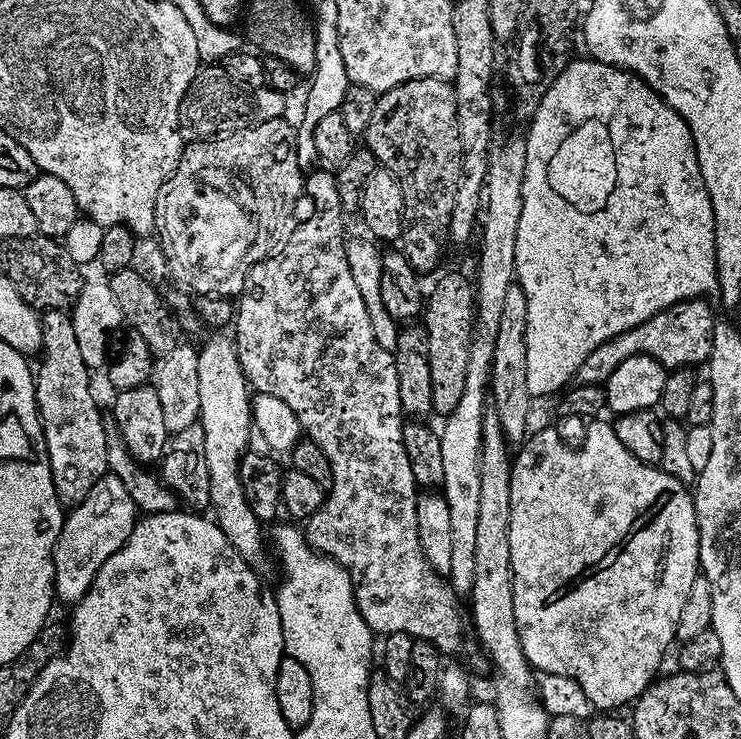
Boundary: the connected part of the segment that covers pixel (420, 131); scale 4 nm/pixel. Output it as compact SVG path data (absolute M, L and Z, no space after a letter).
M418 78L394 86L389 92L376 97L374 114L362 133L363 143L371 150L377 165L390 170L398 178L404 195L404 235L402 251L410 267L425 274L440 264L444 247L449 247L448 227L454 210L454 196L458 194L458 178L462 170L462 142L458 138L458 110L456 90L447 80Z

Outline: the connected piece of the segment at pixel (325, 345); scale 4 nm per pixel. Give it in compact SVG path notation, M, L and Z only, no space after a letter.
M313 171L306 180L306 192L316 203L317 212L309 220L301 219L293 227L290 235L262 260L255 261L243 273L244 289L240 291L238 303L235 305L234 339L236 342L236 357L242 366L244 376L256 392L265 392L280 398L294 410L301 422L307 439L318 442L322 450L334 454L334 479L330 485L324 505L306 522L308 545L323 556L328 556L338 562L350 574L352 592L356 596L356 605L366 622L366 626L376 634L390 632L405 632L416 640L429 640L441 654L456 652L464 644L464 616L460 613L461 597L452 588L451 583L441 573L428 567L426 554L422 554L422 542L418 542L418 510L416 498L418 487L414 473L407 458L406 446L403 445L403 426L406 423L406 413L400 407L398 398L398 370L396 357L389 349L378 346L378 338L374 338L374 326L370 326L370 314L366 314L366 302L362 302L362 294L354 282L354 274L350 272L348 261L348 246L344 236L344 220L346 213L340 205L340 194L336 189L336 178L331 171Z

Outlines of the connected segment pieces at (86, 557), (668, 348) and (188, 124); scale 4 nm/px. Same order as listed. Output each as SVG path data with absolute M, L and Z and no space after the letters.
M111 474L98 478L98 482L94 482L90 489L90 494L86 494L86 498L82 498L82 502L75 505L64 517L64 525L52 551L56 578L55 599L65 600L68 606L75 605L77 600L82 599L86 590L90 590L98 570L102 570L102 562L106 562L110 554L118 554L118 550L122 550L137 519L136 503L122 478Z
M704 298L683 300L646 318L646 322L602 342L602 346L590 350L586 362L578 366L575 383L603 385L604 381L610 378L610 374L614 374L614 370L618 370L618 366L631 356L649 356L669 370L703 365L712 353L712 345L718 336L716 312L708 303Z
M223 66L201 67L190 82L180 103L180 130L185 141L211 140L238 128L252 128L255 124L279 120L285 115L289 97L274 87L245 87L227 76Z

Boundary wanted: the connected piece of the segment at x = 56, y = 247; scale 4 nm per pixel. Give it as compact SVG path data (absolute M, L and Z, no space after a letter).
M28 236L25 239L13 240L9 243L8 269L6 275L19 296L37 311L46 309L69 309L77 300L85 286L81 265L74 262L63 241L51 236Z

